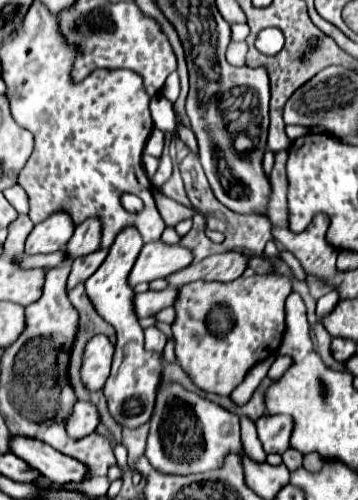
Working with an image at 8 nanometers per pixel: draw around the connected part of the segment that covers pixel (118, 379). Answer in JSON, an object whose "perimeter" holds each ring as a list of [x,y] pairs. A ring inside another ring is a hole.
{"perimeter":[[[126,227],[120,231],[108,249],[108,257],[104,263],[98,267],[98,271],[86,281],[86,291],[90,299],[94,301],[96,311],[116,329],[116,349],[114,349],[114,359],[112,359],[112,373],[104,385],[104,395],[108,403],[108,411],[114,417],[116,423],[128,429],[136,429],[144,423],[148,423],[152,409],[154,409],[154,397],[156,397],[156,387],[162,377],[162,359],[158,353],[146,351],[144,349],[144,335],[142,327],[138,325],[138,319],[134,315],[132,307],[132,287],[128,285],[128,273],[142,249],[144,241],[138,229]]]}

